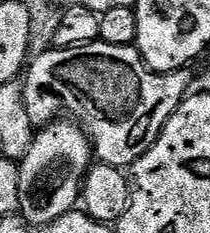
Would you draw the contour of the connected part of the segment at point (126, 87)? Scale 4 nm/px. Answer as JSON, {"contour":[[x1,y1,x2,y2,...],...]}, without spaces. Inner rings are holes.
{"contour":[[100,40,87,44,86,46,76,46,75,48,67,48,66,50,59,50,56,48,48,48,37,59,34,57,28,63,27,69,23,74,23,85,21,91,23,92,23,104,27,108,27,116,31,116,34,127,40,128,49,125,54,121,55,114,53,114,53,94,59,101,65,105,66,115,72,116,83,127,86,134,89,135,89,141,93,147,93,152,97,162,106,162,108,166,120,166,122,168,132,167,134,162,138,162,140,158,148,152,157,142,157,137,160,136,161,130,167,124,167,120,172,114,177,111,179,104,190,93,193,78,189,75,188,69,176,70,170,74,156,74,151,70,146,62,141,59,141,53,137,51,136,45,132,46,116,46,115,44,107,44]]}

